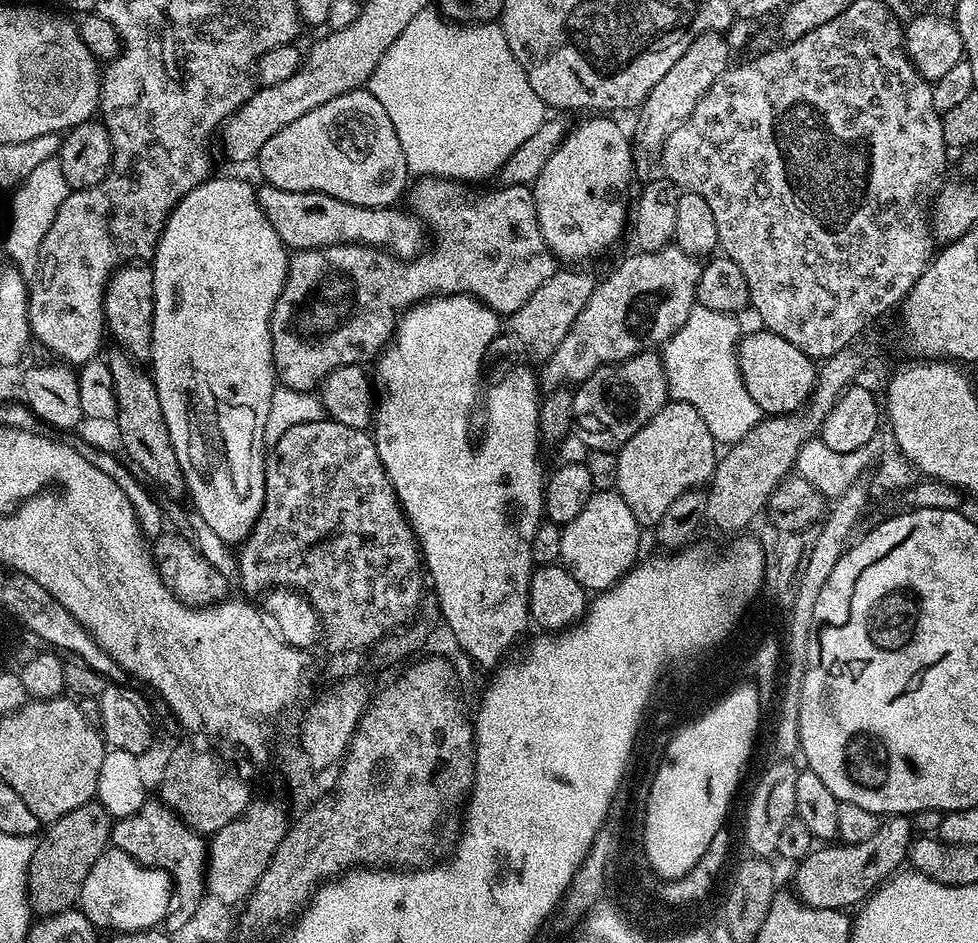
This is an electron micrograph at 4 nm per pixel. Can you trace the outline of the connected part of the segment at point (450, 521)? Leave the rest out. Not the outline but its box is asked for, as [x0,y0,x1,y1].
[374,296,546,670]

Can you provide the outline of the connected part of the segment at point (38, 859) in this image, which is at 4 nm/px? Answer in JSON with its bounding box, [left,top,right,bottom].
[28,802,114,917]

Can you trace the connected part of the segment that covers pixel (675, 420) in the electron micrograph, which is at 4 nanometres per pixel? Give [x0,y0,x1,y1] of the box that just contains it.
[615,400,718,526]

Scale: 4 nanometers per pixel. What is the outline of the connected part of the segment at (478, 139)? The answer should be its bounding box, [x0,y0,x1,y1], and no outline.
[366,10,546,182]

